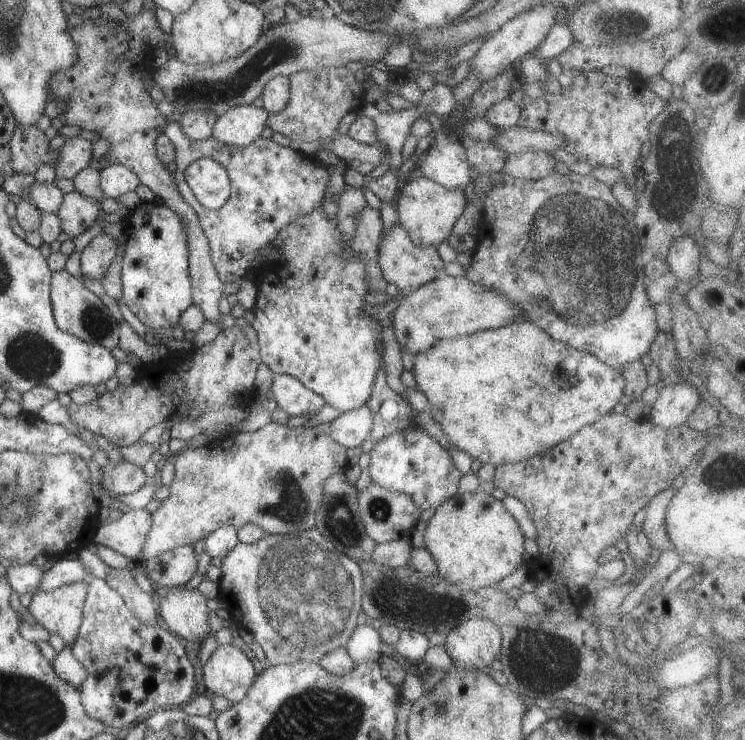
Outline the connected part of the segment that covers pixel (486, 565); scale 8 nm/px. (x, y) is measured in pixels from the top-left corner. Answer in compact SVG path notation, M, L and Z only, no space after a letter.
M476 490L445 500L427 521L425 549L437 566L437 575L460 590L478 590L494 585L523 564L524 536L500 500Z

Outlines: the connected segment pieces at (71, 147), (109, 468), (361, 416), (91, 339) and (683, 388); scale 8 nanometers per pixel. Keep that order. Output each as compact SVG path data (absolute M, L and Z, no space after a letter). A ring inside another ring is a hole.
M75 136L66 138L59 150L59 160L55 166L56 179L73 179L77 172L87 167L92 158L93 142Z
M124 459L117 464L108 463L101 469L101 484L111 490L111 493L133 493L148 482L141 467Z
M367 405L352 411L340 413L329 422L329 436L343 447L359 447L371 430L371 409Z
M64 269L53 272L50 282L52 316L58 330L89 345L99 345L110 351L118 346L120 336L119 322L103 302L83 286L81 277L71 276ZM118 324L118 325L117 325Z
M683 382L664 386L658 394L650 407L649 421L663 429L684 425L701 401L696 388Z

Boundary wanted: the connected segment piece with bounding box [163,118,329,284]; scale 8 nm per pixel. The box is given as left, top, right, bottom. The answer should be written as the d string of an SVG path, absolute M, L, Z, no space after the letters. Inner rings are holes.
M175 118L163 130L174 152L175 172L173 182L179 198L195 212L200 228L207 240L209 254L222 283L239 282L258 261L259 250L272 244L281 228L293 224L293 220L307 216L317 206L318 195L328 186L328 167L301 151L290 150L262 136L245 147L219 144L213 138L191 141L179 128ZM201 157L211 158L227 172L230 196L215 210L207 210L195 200L187 186L184 171L191 162Z

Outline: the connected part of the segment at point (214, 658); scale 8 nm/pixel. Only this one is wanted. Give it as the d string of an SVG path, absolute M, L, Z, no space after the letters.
M231 644L218 645L203 664L202 672L206 691L231 703L243 699L256 676L251 660Z

